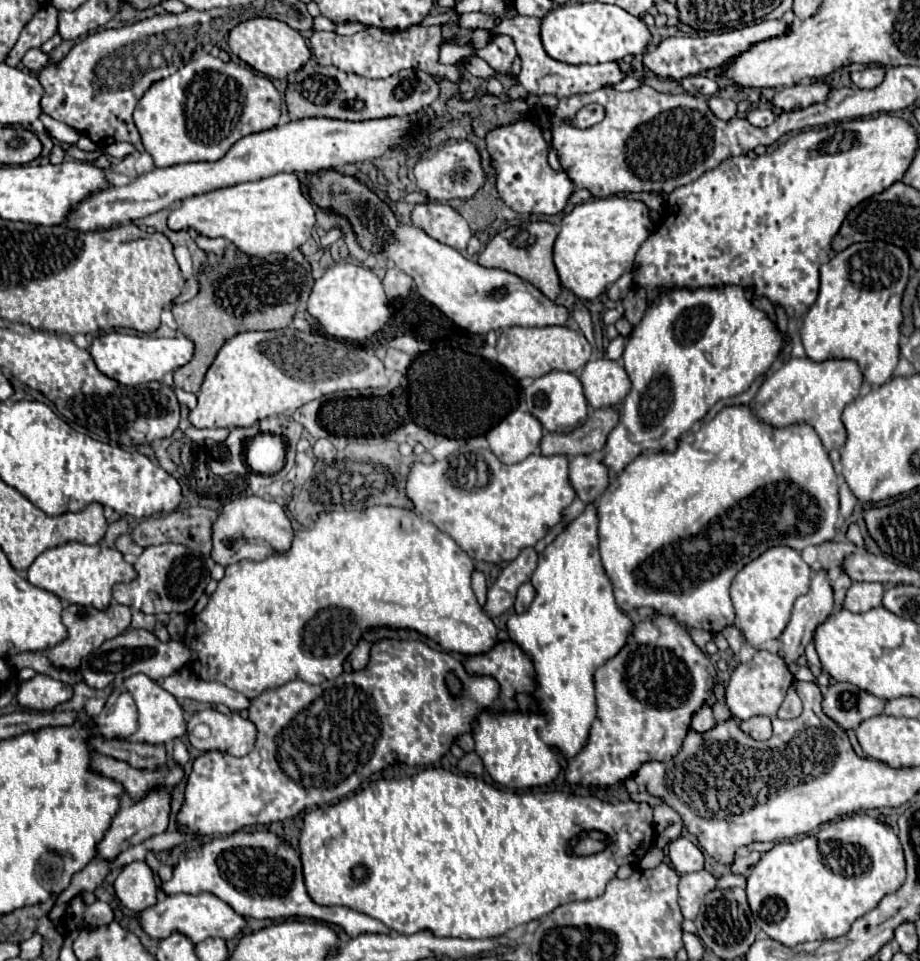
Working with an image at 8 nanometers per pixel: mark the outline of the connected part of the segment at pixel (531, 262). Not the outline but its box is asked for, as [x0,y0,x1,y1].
[479,221,561,301]

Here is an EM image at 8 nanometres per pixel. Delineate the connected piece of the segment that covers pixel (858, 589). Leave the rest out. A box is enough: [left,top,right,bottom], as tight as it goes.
[843,583,883,613]

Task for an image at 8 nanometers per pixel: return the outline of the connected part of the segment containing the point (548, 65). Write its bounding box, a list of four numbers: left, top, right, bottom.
[491,17,627,99]

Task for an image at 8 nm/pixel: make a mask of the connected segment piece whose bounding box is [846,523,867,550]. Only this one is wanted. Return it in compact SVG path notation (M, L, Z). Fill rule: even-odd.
M853 523L849 525L846 538L853 542L857 547L867 550L861 531L856 524Z

